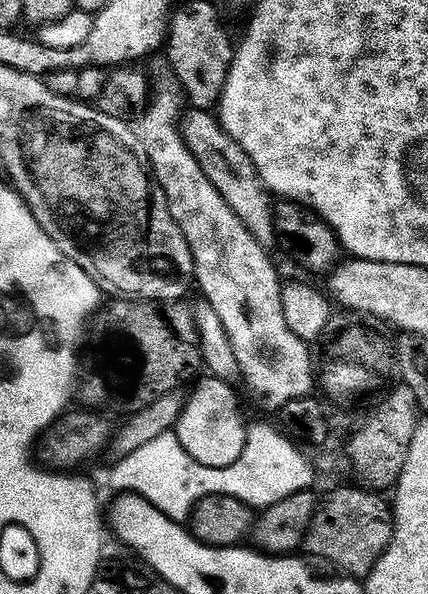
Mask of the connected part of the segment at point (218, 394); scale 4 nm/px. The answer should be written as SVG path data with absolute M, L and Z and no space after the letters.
M207 378L188 396L180 417L176 420L174 431L178 442L202 466L225 468L230 466L242 454L246 419L240 413L240 404L236 401L236 392L224 378Z

